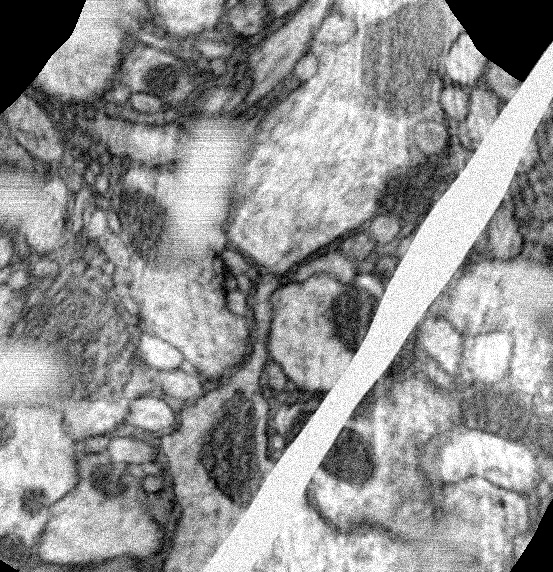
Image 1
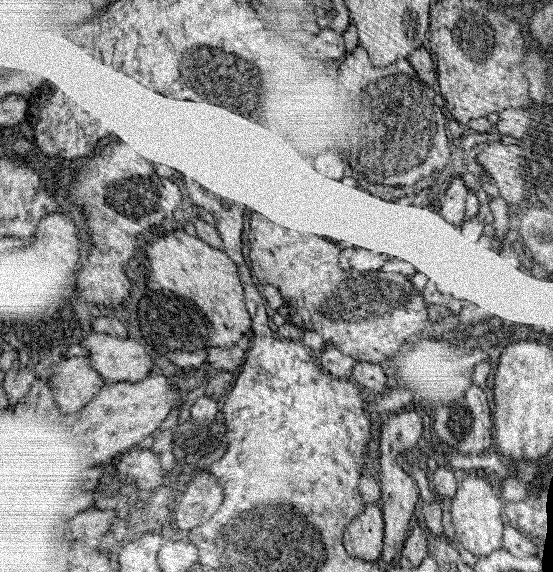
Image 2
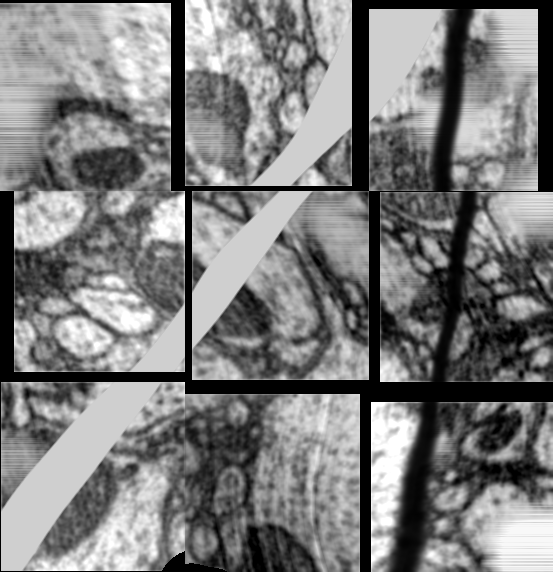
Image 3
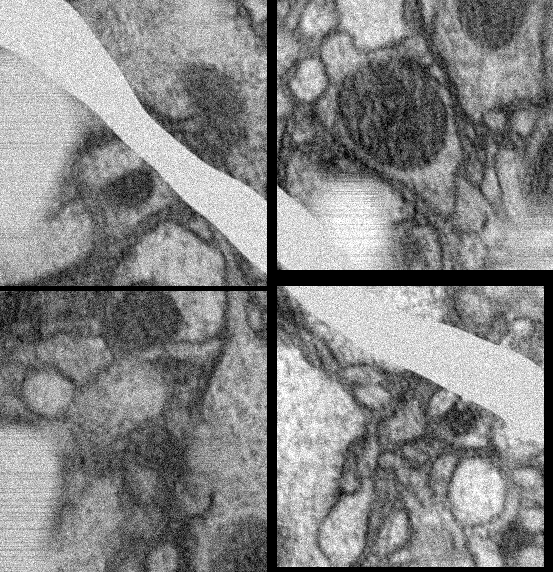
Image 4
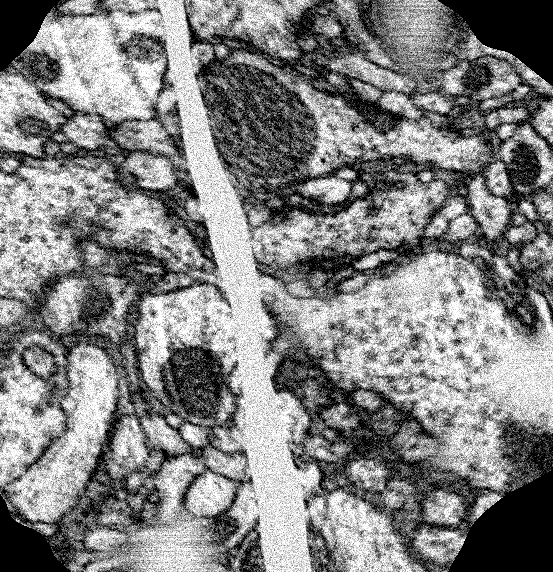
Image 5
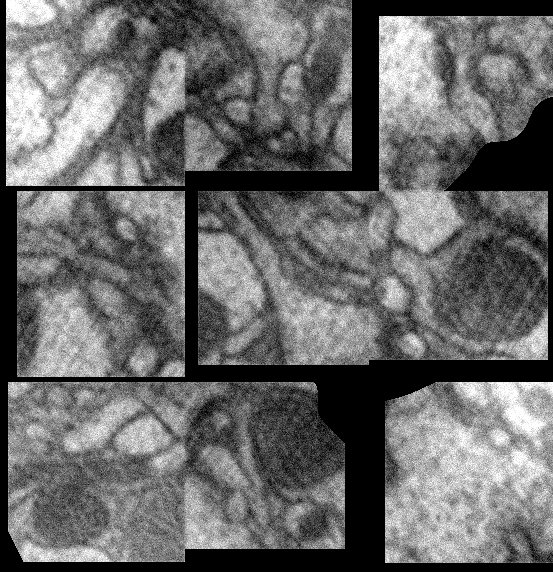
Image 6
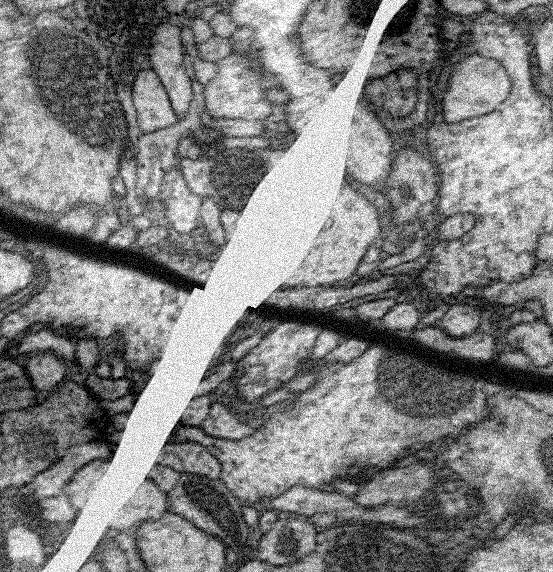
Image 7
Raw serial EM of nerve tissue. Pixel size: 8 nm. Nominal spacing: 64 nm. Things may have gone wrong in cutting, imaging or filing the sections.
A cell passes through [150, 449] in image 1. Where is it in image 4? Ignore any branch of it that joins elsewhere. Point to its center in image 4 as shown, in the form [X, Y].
[317, 22]

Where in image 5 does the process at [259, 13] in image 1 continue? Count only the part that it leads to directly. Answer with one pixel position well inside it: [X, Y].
[547, 246]

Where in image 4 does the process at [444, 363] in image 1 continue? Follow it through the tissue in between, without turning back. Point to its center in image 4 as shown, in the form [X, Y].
[82, 360]

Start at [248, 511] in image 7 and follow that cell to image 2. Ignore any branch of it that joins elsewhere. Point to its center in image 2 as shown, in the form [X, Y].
[479, 376]

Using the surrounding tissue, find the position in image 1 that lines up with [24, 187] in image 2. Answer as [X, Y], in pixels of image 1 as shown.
[459, 522]

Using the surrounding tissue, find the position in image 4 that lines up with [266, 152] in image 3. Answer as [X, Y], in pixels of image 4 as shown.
[283, 120]

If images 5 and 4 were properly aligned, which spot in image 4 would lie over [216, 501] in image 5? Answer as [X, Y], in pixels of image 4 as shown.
[45, 405]

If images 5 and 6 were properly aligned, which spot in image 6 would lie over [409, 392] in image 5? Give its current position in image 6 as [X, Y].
[154, 236]

